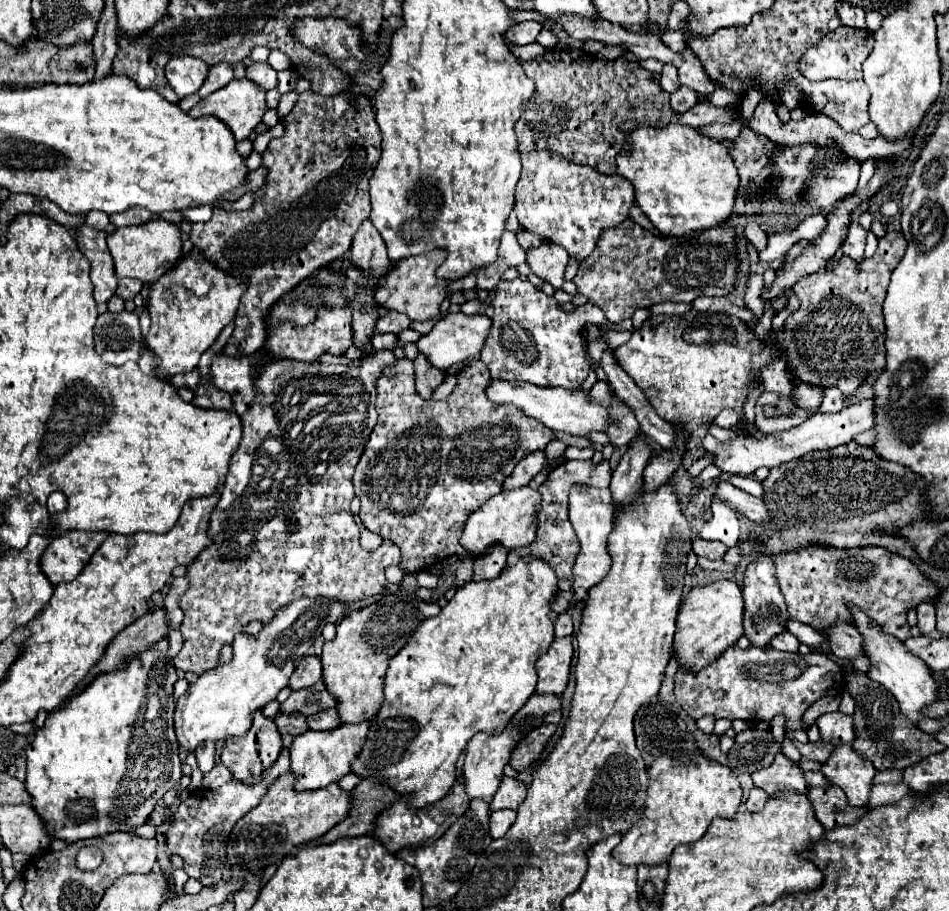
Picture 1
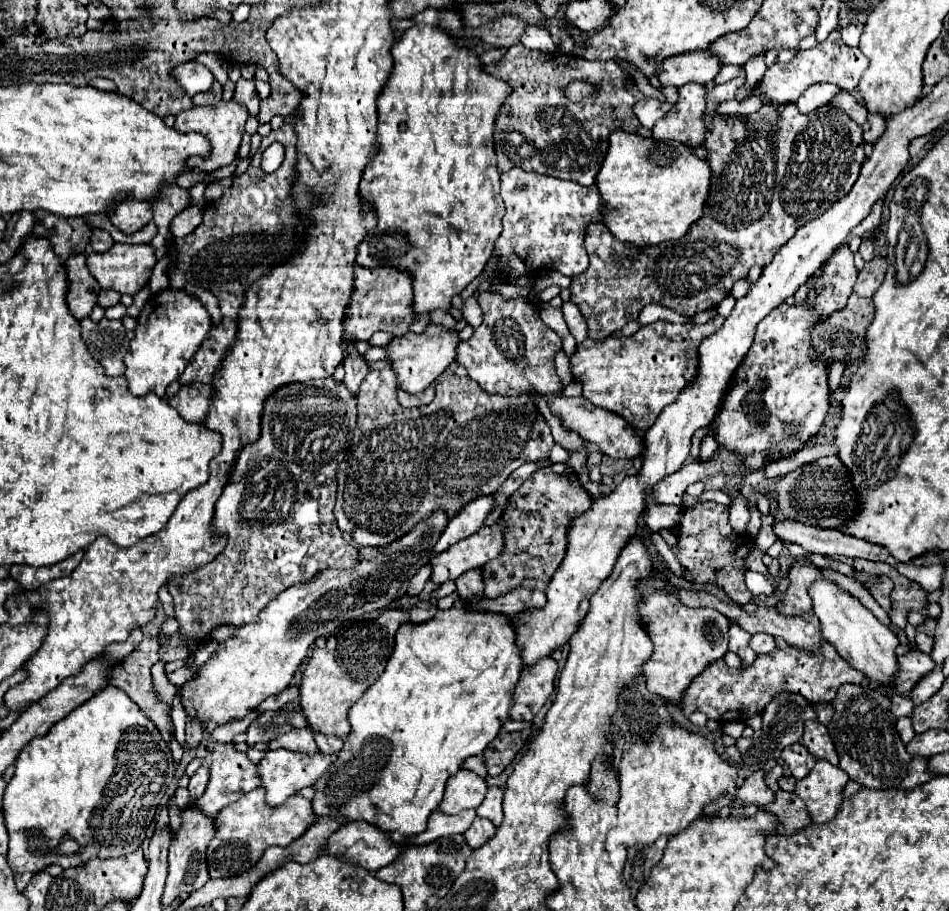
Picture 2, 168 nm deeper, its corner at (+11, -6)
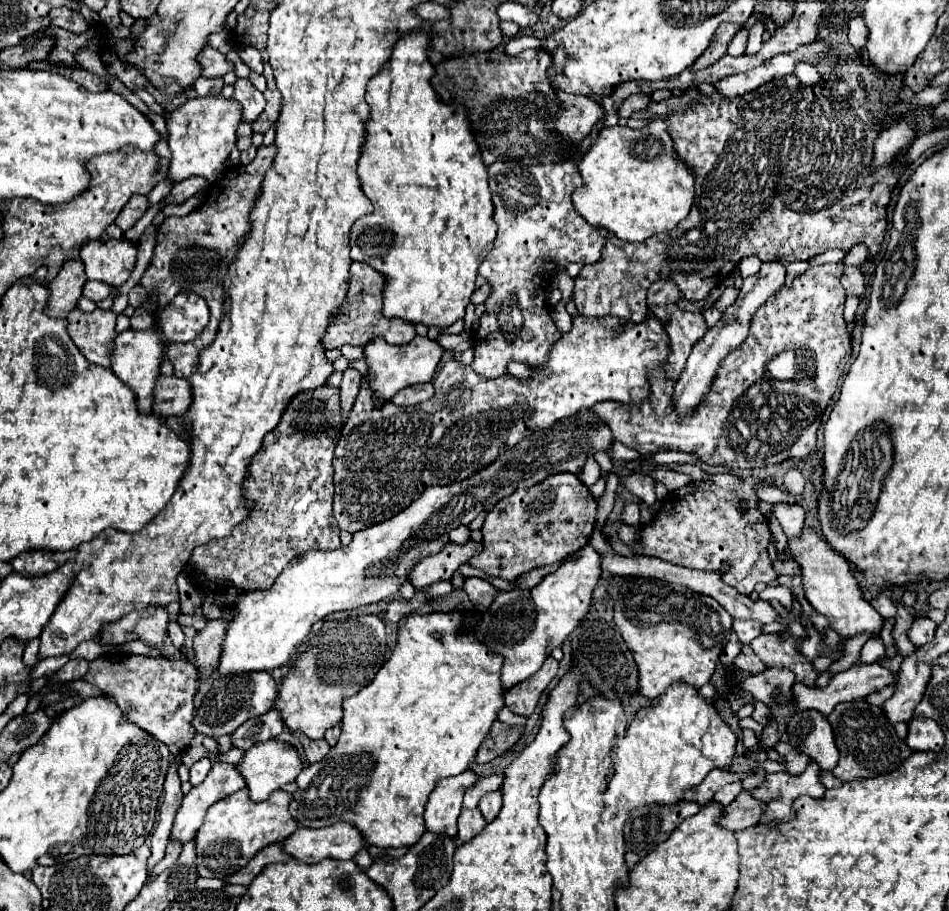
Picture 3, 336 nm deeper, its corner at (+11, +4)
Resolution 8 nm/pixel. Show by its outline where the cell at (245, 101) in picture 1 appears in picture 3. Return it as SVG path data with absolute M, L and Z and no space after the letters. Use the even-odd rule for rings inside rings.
M222 95L194 97L174 109L168 119L168 145L172 151L168 181L176 185L194 175L204 177L210 183L218 181L224 171L224 161L236 145L236 127L240 125L240 117L240 103Z

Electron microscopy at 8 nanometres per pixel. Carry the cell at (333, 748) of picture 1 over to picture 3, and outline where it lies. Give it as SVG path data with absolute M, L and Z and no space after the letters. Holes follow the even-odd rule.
M270 739L270 741L262 741L262 743L250 747L244 753L244 757L236 763L236 767L242 773L242 777L246 777L246 789L250 793L250 797L254 801L266 801L266 797L270 797L272 791L280 789L284 783L294 781L304 765L300 763L300 757L292 745L278 741L278 739Z

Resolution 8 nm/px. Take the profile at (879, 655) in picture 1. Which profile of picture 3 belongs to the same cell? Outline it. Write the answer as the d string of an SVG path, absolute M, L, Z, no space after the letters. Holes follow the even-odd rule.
M804 527L800 537L790 539L788 551L790 551L790 557L802 569L802 587L804 587L806 599L820 615L828 617L830 627L840 637L854 637L858 633L872 633L872 635L880 633L884 619L868 601L862 599L858 581L854 579L848 561L840 553L834 553L834 549L814 529Z

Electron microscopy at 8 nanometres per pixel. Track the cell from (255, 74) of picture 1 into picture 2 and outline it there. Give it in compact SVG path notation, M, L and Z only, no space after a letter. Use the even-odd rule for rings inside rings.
M240 79L236 83L236 91L234 91L234 99L236 101L242 101L250 115L258 115L258 105L260 105L260 97L256 93L256 87L254 87L254 81L252 79Z

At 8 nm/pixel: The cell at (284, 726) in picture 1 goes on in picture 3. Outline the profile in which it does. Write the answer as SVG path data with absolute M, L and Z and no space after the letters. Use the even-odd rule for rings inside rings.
M294 733L294 737L300 739L300 743L304 745L308 763L316 763L316 761L320 761L320 759L326 757L326 753L330 751L330 745L328 745L324 739L320 739L320 741L312 741L312 739L306 739L304 735L296 735L296 733Z

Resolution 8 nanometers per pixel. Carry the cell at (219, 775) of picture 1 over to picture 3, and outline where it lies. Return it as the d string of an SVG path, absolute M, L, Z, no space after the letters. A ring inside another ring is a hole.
M200 759L196 761L192 767L190 767L190 783L192 785L200 785L206 775L210 773L210 767L212 767L212 761L210 759Z

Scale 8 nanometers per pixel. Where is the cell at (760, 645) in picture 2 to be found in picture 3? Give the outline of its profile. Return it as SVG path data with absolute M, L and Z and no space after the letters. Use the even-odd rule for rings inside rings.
M734 621L732 623L732 631L736 633L738 641L746 643L746 645L760 635L760 627L762 627L762 623L758 623L758 621Z

